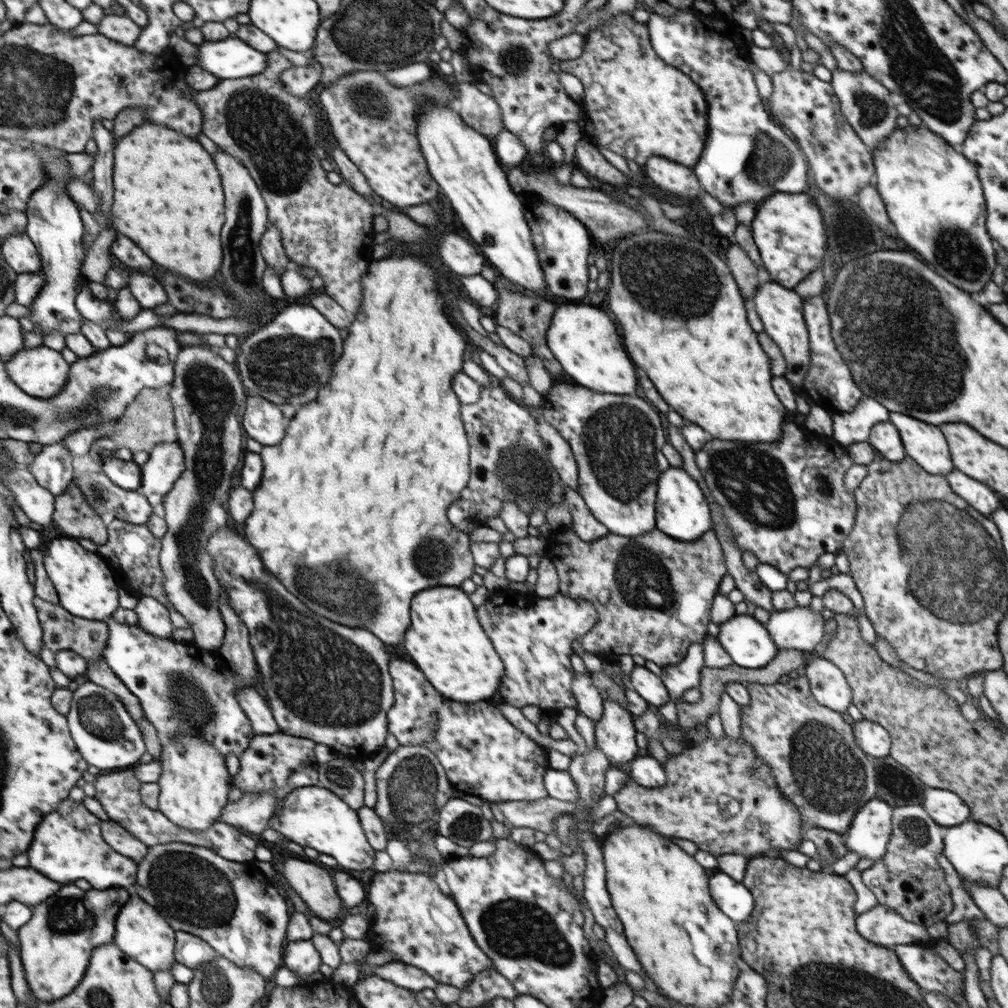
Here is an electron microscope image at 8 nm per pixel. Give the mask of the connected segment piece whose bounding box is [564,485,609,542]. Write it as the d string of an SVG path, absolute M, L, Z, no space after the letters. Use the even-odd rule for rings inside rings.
M565 486L564 504L573 518L573 531L584 541L592 542L606 536L609 530L591 513L581 494Z

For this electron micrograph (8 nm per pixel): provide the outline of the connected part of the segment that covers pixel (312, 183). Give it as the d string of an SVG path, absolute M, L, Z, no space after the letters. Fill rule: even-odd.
M277 50L267 53L268 66L264 72L257 74L257 76L250 76L246 78L236 79L222 79L219 83L210 90L195 90L192 94L192 99L196 101L200 111L203 112L203 132L204 134L215 142L217 147L222 151L238 158L238 162L242 162L246 169L250 172L250 175L254 174L254 183L257 184L258 189L261 190L262 198L265 201L267 207L267 216L272 223L276 225L279 230L281 241L288 255L288 258L294 261L301 267L308 266L308 268L314 268L318 271L318 275L324 279L324 291L328 296L331 296L351 317L358 314L362 304L362 276L368 272L369 262L373 258L373 247L376 245L374 242L373 222L374 212L372 211L372 204L366 201L363 196L360 196L354 189L350 188L348 184L332 184L328 181L326 170L322 170L320 166L320 158L314 154L314 146L318 144L318 130L316 130L316 121L313 115L312 107L314 107L312 100L308 99L309 94L300 98L294 96L289 92L286 92L279 83L279 76L283 70L292 66L292 63L281 55Z

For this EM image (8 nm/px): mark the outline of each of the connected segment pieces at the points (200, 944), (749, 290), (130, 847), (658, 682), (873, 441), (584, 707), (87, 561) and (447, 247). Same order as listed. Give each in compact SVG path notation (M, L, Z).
M177 931L176 939L177 962L192 970L216 958L217 951L202 938L184 931Z
M732 242L726 254L727 265L737 286L745 298L752 299L758 287L762 284L758 265L754 264L746 252L740 248L740 245L734 242Z
M112 819L101 825L103 837L114 850L134 859L137 863L148 856L149 847L143 843L134 833L114 822Z
M635 666L630 674L629 688L633 689L646 703L662 706L669 702L669 693L661 678L645 666Z
M888 421L872 427L868 442L876 450L876 454L888 460L900 462L906 455L898 429Z
M576 673L572 682L572 693L577 701L577 710L595 723L602 716L603 699L598 688L592 684L590 676Z
M67 537L53 539L44 554L43 565L59 596L59 604L74 616L105 621L118 608L118 588L112 570L96 556L96 552L88 554L78 540Z
M456 232L443 235L434 249L440 260L462 277L480 275L487 263L487 258Z

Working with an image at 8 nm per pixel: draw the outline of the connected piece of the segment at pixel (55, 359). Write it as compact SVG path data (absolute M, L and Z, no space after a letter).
M42 344L30 349L20 349L4 361L9 377L18 388L36 398L56 397L68 384L72 366L60 351Z

